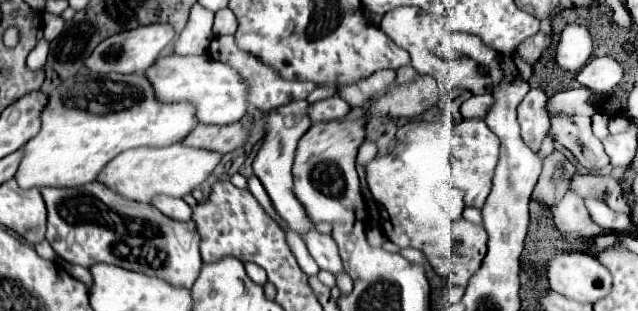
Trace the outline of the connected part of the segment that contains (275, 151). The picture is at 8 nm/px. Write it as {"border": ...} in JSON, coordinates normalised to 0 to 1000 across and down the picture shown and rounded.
{"border":[[[461,325],[461,331],[417,357],[411,376],[411,415],[414,415],[411,473],[398,511],[398,563],[408,569],[411,595],[417,601],[417,614],[420,614],[433,678],[442,691],[442,704],[470,756],[486,743],[486,730],[492,730],[486,717],[486,704],[480,698],[480,685],[473,678],[470,646],[458,621],[458,524],[461,524],[464,466],[467,466],[473,428],[480,428],[489,402],[489,389],[480,370],[480,350],[483,350],[480,325]]]}

